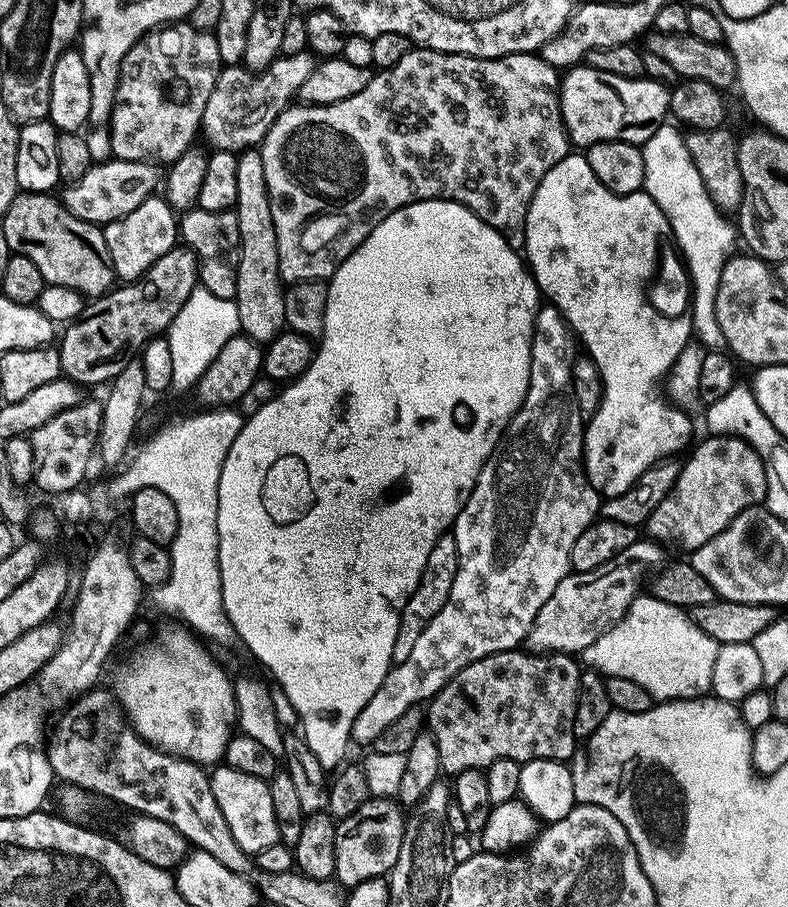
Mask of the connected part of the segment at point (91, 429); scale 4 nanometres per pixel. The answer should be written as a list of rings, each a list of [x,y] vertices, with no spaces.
[[[84,398],[81,399],[79,404],[70,406],[70,410],[62,410],[62,414],[50,418],[50,422],[38,426],[38,430],[31,432],[30,439],[34,450],[34,466],[36,467],[34,473],[35,487],[40,487],[44,492],[59,494],[61,492],[73,492],[74,489],[81,487],[85,483],[83,481],[84,475],[87,474],[92,460],[94,464],[94,457],[98,452],[103,409],[104,405],[99,399],[88,400],[88,398]]]

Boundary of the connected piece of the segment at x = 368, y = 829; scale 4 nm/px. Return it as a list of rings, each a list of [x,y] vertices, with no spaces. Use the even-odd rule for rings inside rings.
[[[370,798],[360,808],[341,819],[336,825],[334,842],[335,879],[341,885],[351,886],[370,878],[387,877],[398,862],[404,841],[406,814],[392,798]]]

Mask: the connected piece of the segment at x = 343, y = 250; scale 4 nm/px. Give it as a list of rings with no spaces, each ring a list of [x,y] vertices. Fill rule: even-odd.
[[[413,47],[411,52],[398,62],[398,66],[385,68],[373,75],[366,90],[358,90],[354,98],[346,98],[346,102],[333,104],[310,104],[289,106],[270,126],[264,136],[264,143],[259,145],[262,154],[262,166],[266,170],[266,186],[270,198],[270,214],[274,218],[274,234],[278,238],[278,270],[281,281],[285,285],[301,284],[311,280],[331,280],[333,274],[366,242],[368,235],[392,212],[423,200],[453,200],[464,204],[476,213],[482,222],[497,228],[508,239],[510,247],[520,250],[524,247],[524,223],[530,202],[534,198],[534,190],[542,182],[542,178],[564,156],[569,155],[570,141],[568,131],[564,129],[564,119],[560,113],[560,82],[562,76],[555,68],[551,68],[543,55],[535,52],[519,52],[509,56],[499,56],[489,60],[479,60],[477,56],[463,56],[453,52],[435,52],[429,48]]]

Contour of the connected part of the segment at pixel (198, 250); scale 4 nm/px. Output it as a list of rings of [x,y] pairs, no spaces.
[[[193,206],[179,217],[178,236],[183,247],[196,255],[199,287],[210,290],[210,294],[217,298],[235,300],[238,290],[236,263],[240,257],[240,235],[235,211],[215,212]]]

